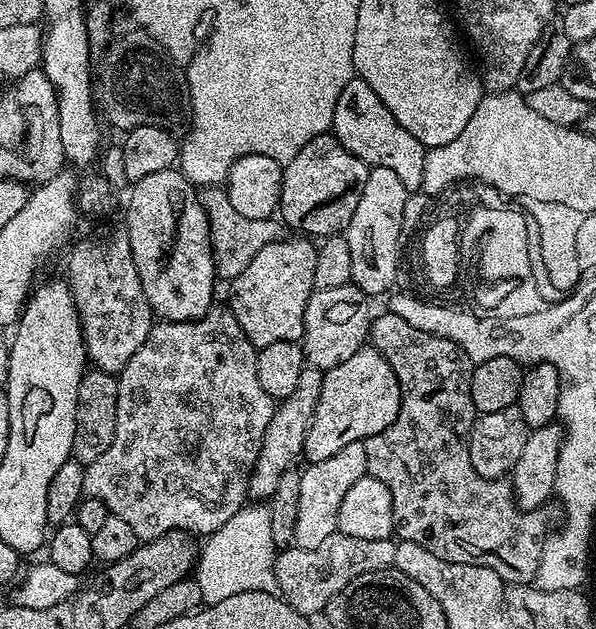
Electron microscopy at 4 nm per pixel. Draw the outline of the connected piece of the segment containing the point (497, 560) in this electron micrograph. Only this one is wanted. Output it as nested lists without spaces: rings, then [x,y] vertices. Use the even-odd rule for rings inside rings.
[[[386,313],[372,320],[369,329],[369,339],[371,345],[379,352],[383,353],[383,357],[391,365],[391,369],[395,373],[395,377],[401,386],[401,408],[395,417],[395,421],[391,425],[387,425],[387,429],[383,429],[383,433],[373,435],[364,440],[365,452],[367,453],[367,472],[370,476],[378,478],[387,485],[391,491],[391,497],[394,503],[394,528],[395,535],[398,540],[406,539],[415,545],[423,545],[431,553],[435,553],[435,557],[439,557],[443,561],[451,561],[452,563],[474,563],[480,567],[491,569],[495,573],[499,573],[499,577],[505,580],[506,584],[523,583],[532,584],[537,578],[537,570],[541,564],[541,554],[545,548],[545,541],[550,534],[549,519],[544,515],[544,510],[522,511],[517,503],[514,495],[512,482],[508,478],[504,479],[488,479],[487,477],[479,477],[479,473],[475,473],[475,465],[471,465],[471,453],[469,452],[469,434],[473,428],[473,420],[477,418],[478,413],[475,405],[471,401],[471,381],[473,380],[473,372],[471,370],[471,360],[468,355],[463,353],[463,349],[459,345],[455,345],[455,341],[446,339],[445,336],[437,334],[432,329],[424,327],[416,327],[409,325],[407,321],[403,321],[403,317]]]

